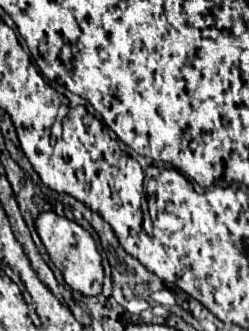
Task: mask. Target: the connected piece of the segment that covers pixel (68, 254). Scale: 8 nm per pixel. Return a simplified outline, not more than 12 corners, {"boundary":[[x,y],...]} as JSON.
{"boundary":[[48,211],[36,231],[64,281],[102,291],[102,257],[78,223]]}

